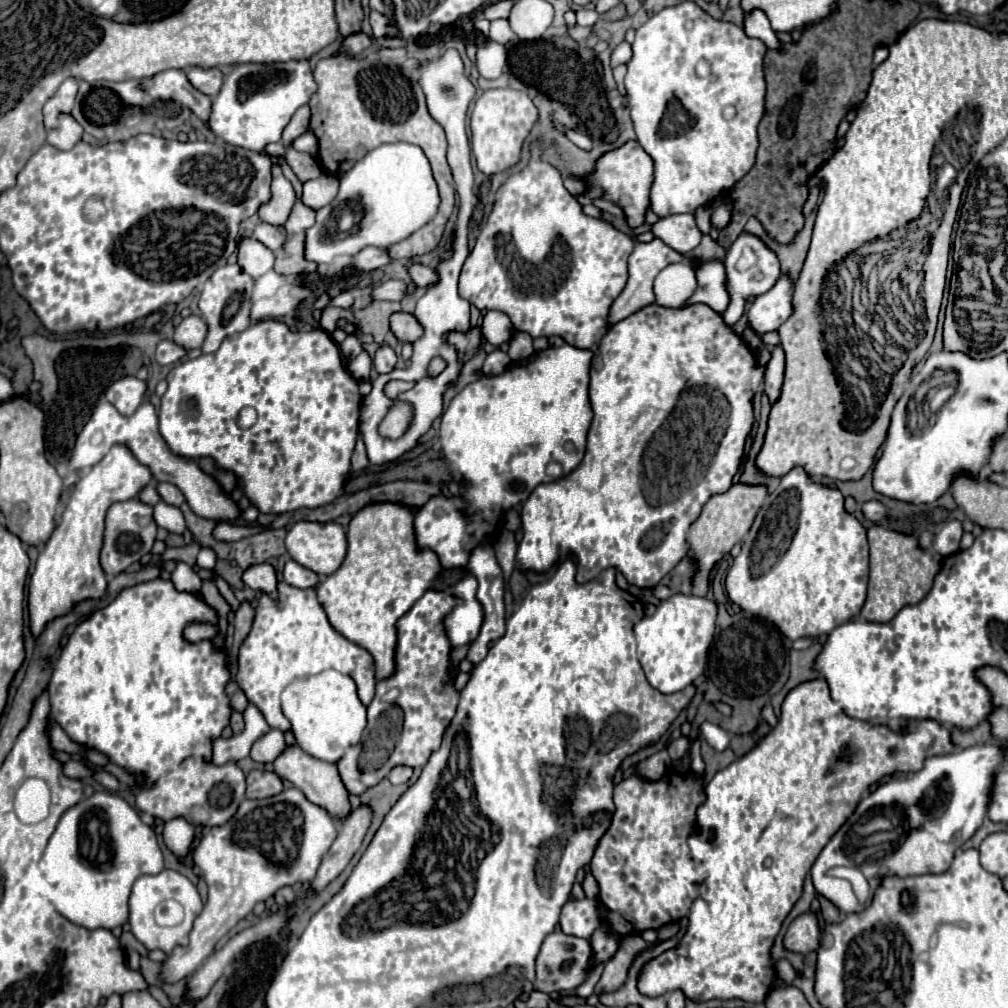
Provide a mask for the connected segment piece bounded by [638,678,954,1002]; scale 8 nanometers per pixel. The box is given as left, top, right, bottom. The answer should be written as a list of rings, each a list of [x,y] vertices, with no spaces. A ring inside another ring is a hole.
[[[814,678],[814,680],[802,682],[796,688],[792,688],[788,692],[788,696],[784,698],[782,714],[780,714],[778,724],[774,726],[774,730],[770,734],[766,734],[756,744],[756,748],[752,748],[740,760],[732,762],[728,768],[720,770],[706,784],[706,802],[698,808],[698,824],[712,828],[716,832],[716,840],[712,844],[712,842],[706,842],[702,836],[692,836],[690,838],[692,854],[700,856],[704,860],[704,864],[708,866],[708,876],[704,880],[704,896],[698,896],[692,902],[692,906],[690,906],[690,924],[688,924],[688,930],[686,930],[682,942],[678,944],[678,948],[658,956],[656,960],[652,960],[652,962],[648,962],[644,966],[644,972],[642,972],[640,980],[638,980],[640,992],[646,994],[646,996],[662,996],[662,994],[666,994],[670,990],[682,990],[694,1002],[706,1002],[706,1000],[712,1000],[712,998],[720,998],[720,1000],[740,998],[740,1000],[748,1000],[748,1002],[762,1002],[766,998],[766,994],[770,992],[774,980],[776,980],[776,970],[774,970],[774,964],[770,960],[772,942],[774,942],[784,918],[788,916],[790,908],[800,898],[802,884],[804,884],[804,878],[806,878],[810,866],[814,864],[814,860],[820,854],[820,850],[828,844],[832,834],[848,820],[848,816],[854,812],[856,804],[860,802],[860,798],[868,792],[868,788],[874,782],[878,782],[880,778],[884,778],[888,774],[894,774],[894,772],[912,772],[914,774],[914,772],[922,770],[922,764],[924,764],[924,760],[928,756],[946,754],[946,752],[952,752],[952,750],[954,750],[954,744],[952,744],[952,738],[950,738],[950,732],[942,724],[938,724],[936,720],[920,720],[920,722],[908,720],[904,726],[894,730],[888,724],[878,724],[878,722],[872,722],[872,720],[854,720],[854,718],[846,716],[842,706],[838,702],[830,700],[830,688],[826,688],[826,680],[822,680],[822,678]]]

